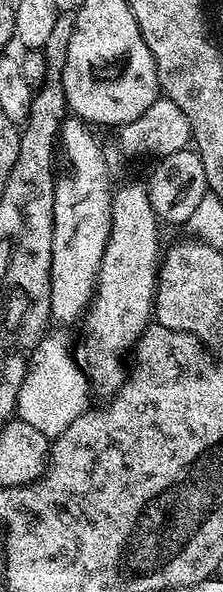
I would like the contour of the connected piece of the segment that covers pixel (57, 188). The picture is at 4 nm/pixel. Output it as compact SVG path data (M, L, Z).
M69 116L59 126L59 146L65 149L65 158L69 161L69 171L56 179L53 187L53 231L51 232L51 306L49 317L56 322L73 322L90 309L93 295L97 289L97 273L105 245L109 242L111 230L111 204L113 190L109 186L109 166L101 155L101 146L94 131L82 119Z

